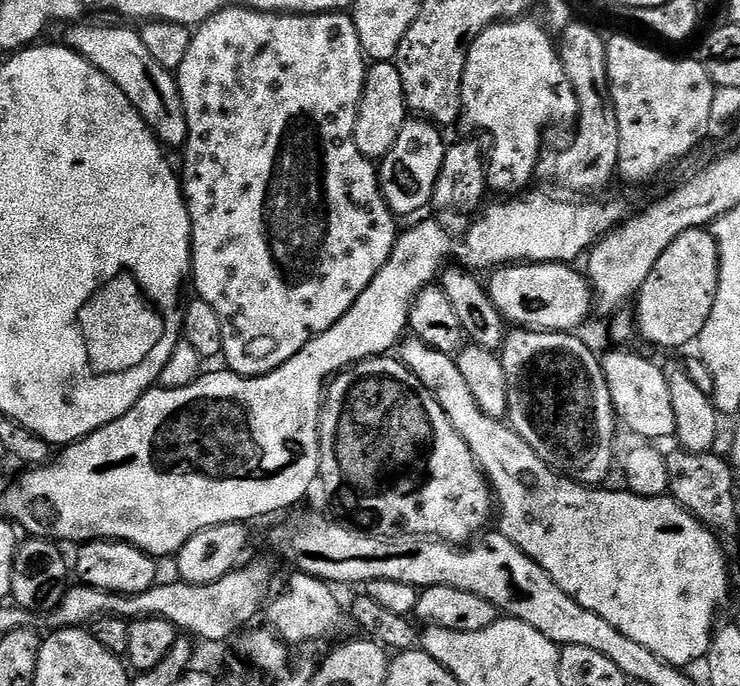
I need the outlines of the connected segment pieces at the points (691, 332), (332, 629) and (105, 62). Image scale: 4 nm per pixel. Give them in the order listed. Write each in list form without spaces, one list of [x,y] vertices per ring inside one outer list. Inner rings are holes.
[[[708,228],[686,230],[686,234],[678,234],[670,246],[666,246],[666,254],[654,262],[654,270],[650,270],[650,278],[642,282],[640,295],[635,297],[634,319],[641,337],[645,336],[656,348],[684,348],[687,344],[695,345],[702,334],[702,326],[706,326],[706,318],[710,318],[710,310],[714,310],[714,302],[718,294],[718,278],[720,277],[720,251],[716,239]]]
[[[299,570],[293,573],[288,580],[288,585],[280,593],[277,591],[267,605],[266,616],[268,612],[269,620],[267,623],[272,631],[289,646],[312,644],[315,640],[328,640],[331,636],[338,635],[344,628],[346,612],[345,609],[344,612],[340,609],[340,604],[332,593],[333,585],[316,576],[307,576],[305,572]]]
[[[72,26],[68,32],[67,47],[73,52],[77,52],[79,56],[89,60],[94,67],[102,74],[106,74],[106,78],[110,78],[122,90],[122,94],[126,94],[126,98],[130,98],[130,102],[142,114],[142,118],[152,127],[152,133],[161,145],[167,146],[169,149],[179,149],[184,141],[188,139],[188,127],[186,126],[186,118],[182,110],[182,98],[180,91],[176,85],[175,75],[169,69],[158,66],[158,62],[154,62],[154,57],[150,55],[150,50],[146,50],[146,46],[142,46],[142,38],[139,31],[131,32],[128,28],[80,28],[84,26]]]

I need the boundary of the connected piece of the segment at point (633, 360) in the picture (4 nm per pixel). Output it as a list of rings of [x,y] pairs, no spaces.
[[[612,350],[603,353],[604,377],[610,390],[612,405],[619,423],[624,424],[644,442],[660,442],[675,437],[674,406],[670,402],[670,386],[666,382],[663,367],[632,350]]]

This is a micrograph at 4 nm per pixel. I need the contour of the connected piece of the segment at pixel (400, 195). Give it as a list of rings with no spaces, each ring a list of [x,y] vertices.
[[[410,118],[402,126],[402,134],[398,134],[398,142],[394,142],[390,154],[386,154],[384,159],[379,161],[380,189],[393,216],[412,216],[431,205],[446,147],[446,139],[444,140],[440,132],[443,131],[431,120]]]

